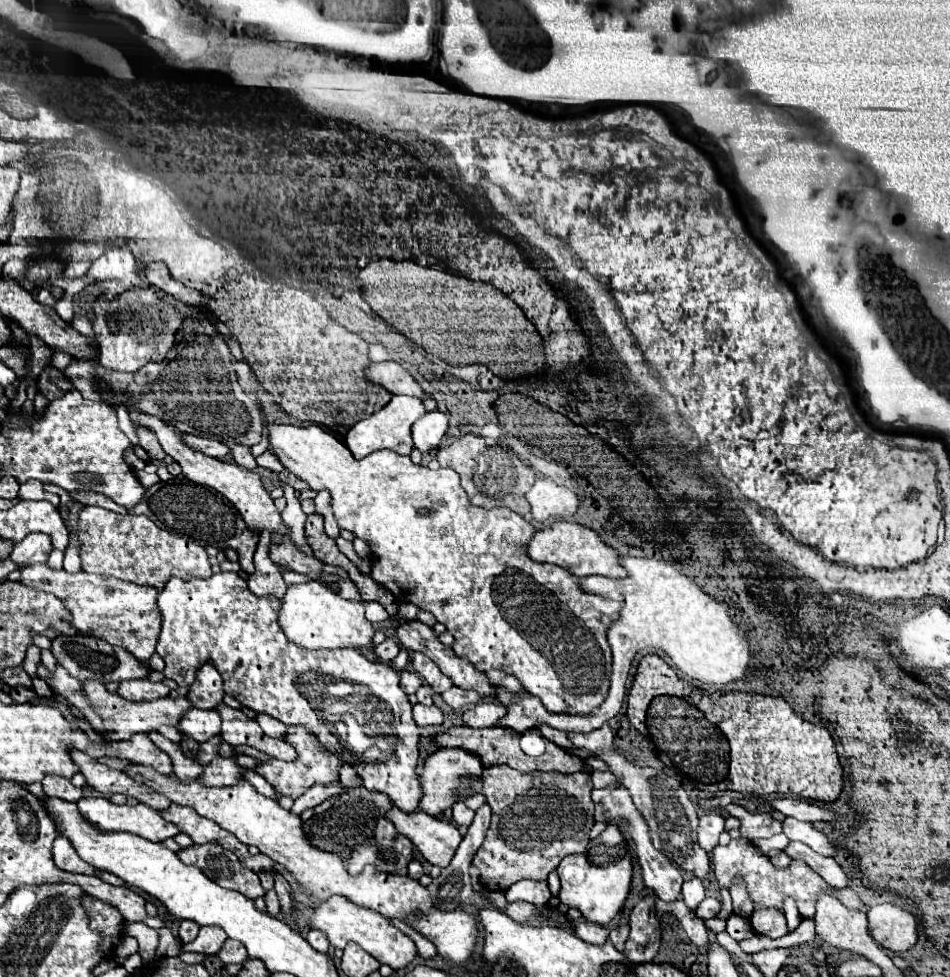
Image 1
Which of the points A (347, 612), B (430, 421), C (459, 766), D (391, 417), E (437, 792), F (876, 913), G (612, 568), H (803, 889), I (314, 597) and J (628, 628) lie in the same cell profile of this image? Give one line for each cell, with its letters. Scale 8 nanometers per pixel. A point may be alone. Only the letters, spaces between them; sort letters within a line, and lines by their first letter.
A I
B
C E
D
F
G
H
J

